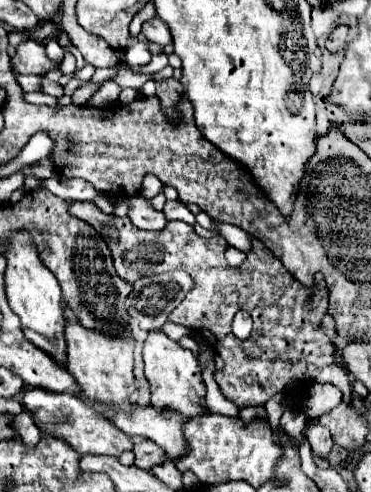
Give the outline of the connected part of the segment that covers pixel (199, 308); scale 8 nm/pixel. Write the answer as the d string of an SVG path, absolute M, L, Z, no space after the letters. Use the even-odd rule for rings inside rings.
M67 201L67 207L69 207L71 215L93 225L95 231L107 241L113 261L115 261L115 271L125 281L135 283L143 275L165 273L165 271L175 271L175 269L183 269L185 273L191 275L195 285L193 285L191 293L187 293L185 301L181 301L181 305L171 313L169 321L197 331L199 335L205 337L205 341L211 345L211 349L223 357L225 367L221 371L215 371L215 381L221 387L223 395L229 401L233 401L237 407L265 405L275 393L287 391L287 389L291 389L291 385L293 387L297 385L297 389L303 391L307 387L305 385L307 381L331 383L343 391L345 403L351 401L351 385L347 381L347 371L343 369L343 361L337 359L335 343L333 343L333 339L329 339L327 335L323 335L319 331L319 321L327 313L327 285L325 285L323 277L315 277L315 287L301 285L285 269L285 265L279 261L279 257L275 257L259 239L253 241L253 247L247 253L247 259L243 261L241 267L229 267L225 261L225 255L223 255L227 241L221 235L213 235L213 237L205 239L205 237L197 235L191 225L181 223L181 221L169 221L167 227L161 231L135 229L135 225L131 225L129 219L119 221L119 217L103 213L93 201ZM239 309L245 309L253 317L253 331L247 341L237 339L231 331L233 315Z

